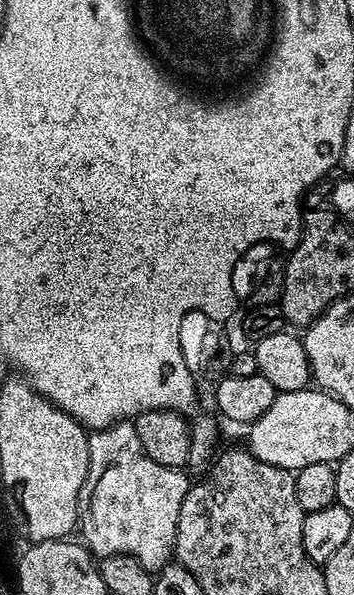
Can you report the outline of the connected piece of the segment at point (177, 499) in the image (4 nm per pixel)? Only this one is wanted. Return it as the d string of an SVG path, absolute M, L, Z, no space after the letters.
M130 420L117 422L107 430L95 430L89 440L88 476L78 501L81 541L99 559L127 554L151 572L161 570L174 554L180 504L184 504L184 496L192 485L191 479L186 479L187 471L156 464L144 452L144 444L140 444Z

